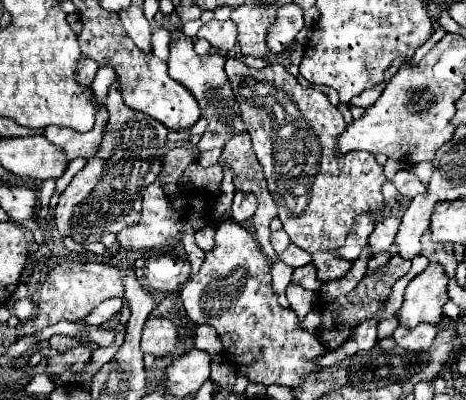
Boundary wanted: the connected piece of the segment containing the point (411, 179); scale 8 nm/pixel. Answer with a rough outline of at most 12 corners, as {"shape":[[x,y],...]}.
{"shape":[[398,171],[392,179],[404,197],[428,191],[414,173]]}

